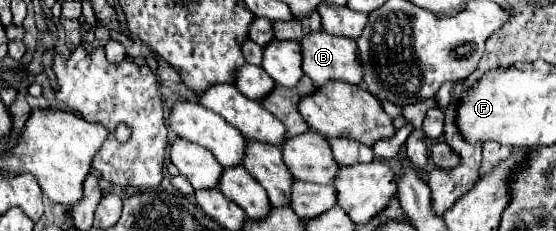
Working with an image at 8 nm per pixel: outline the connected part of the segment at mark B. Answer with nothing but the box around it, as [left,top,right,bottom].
[301,32,361,86]

